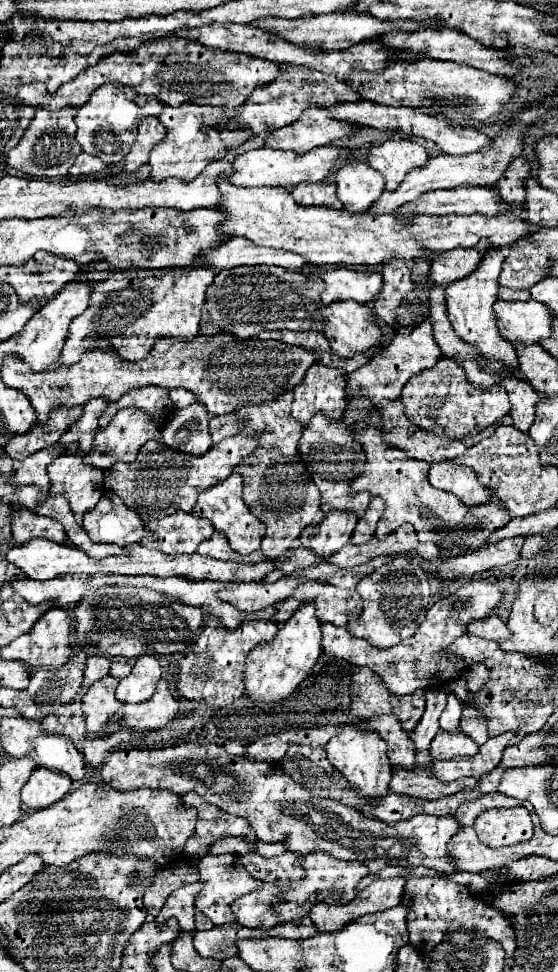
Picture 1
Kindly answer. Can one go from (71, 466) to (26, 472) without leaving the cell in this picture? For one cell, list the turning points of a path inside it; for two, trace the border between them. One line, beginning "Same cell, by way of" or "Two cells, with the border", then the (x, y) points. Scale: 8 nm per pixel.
Two cells, with the border (49, 491), (49, 478), (47, 469), (48, 466), (52, 463), (52, 460), (54, 458), (59, 458), (59, 455), (75, 456), (79, 453)

